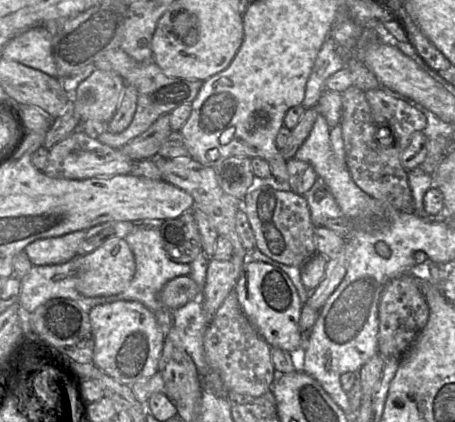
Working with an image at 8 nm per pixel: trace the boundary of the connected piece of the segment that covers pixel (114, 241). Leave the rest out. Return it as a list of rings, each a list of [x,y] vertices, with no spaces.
[[[111,238],[94,251],[74,258],[76,288],[88,297],[109,296],[123,292],[131,283],[136,270],[133,252],[124,238]]]

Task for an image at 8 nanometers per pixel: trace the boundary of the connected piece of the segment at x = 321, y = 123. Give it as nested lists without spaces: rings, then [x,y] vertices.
[[[319,114],[309,136],[294,156],[294,159],[311,164],[317,176],[325,182],[328,188],[329,185],[324,173],[327,172],[327,164],[333,153],[330,130],[325,117]]]

